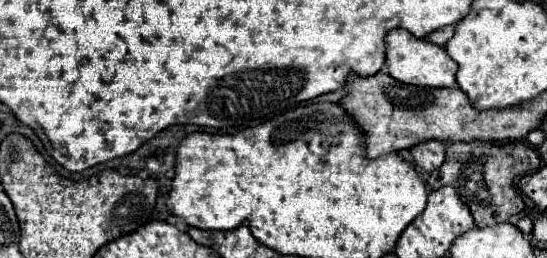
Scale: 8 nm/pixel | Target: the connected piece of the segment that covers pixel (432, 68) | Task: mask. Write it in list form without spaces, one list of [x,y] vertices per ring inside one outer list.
[[[395,29],[395,31],[389,31],[387,35],[387,69],[393,79],[409,85],[455,87],[457,63],[445,53],[445,49],[427,39],[415,39],[405,29]]]

